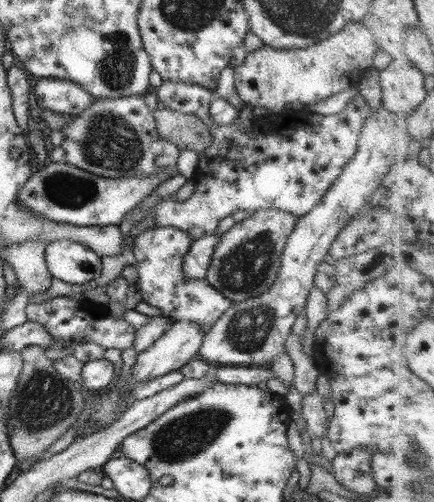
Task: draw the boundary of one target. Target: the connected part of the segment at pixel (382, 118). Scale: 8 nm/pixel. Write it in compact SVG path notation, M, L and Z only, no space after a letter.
M382 108L369 113L358 135L353 157L343 166L339 177L321 200L305 215L297 218L287 236L273 285L257 297L232 302L230 308L211 325L209 332L203 335L198 349L203 361L215 361L223 363L223 366L263 368L272 361L272 357L284 352L291 324L303 310L307 293L314 285L315 269L328 253L333 238L379 188L392 164L398 161L405 163L415 150L407 131L407 119L407 114L389 113Z

